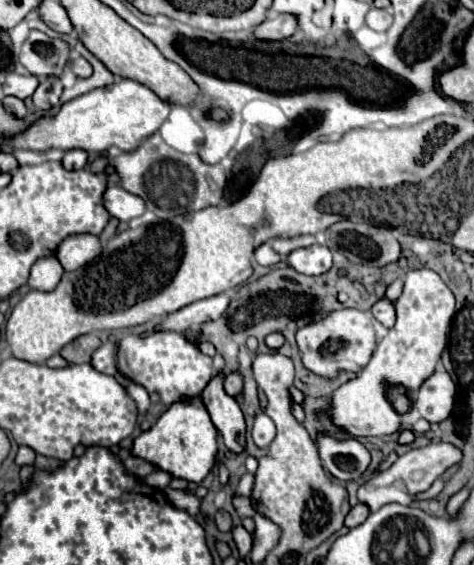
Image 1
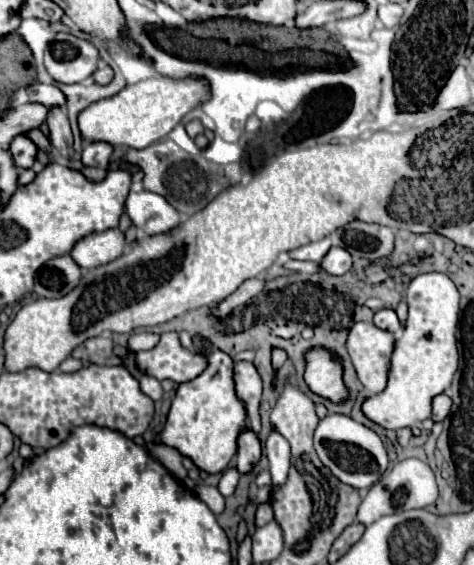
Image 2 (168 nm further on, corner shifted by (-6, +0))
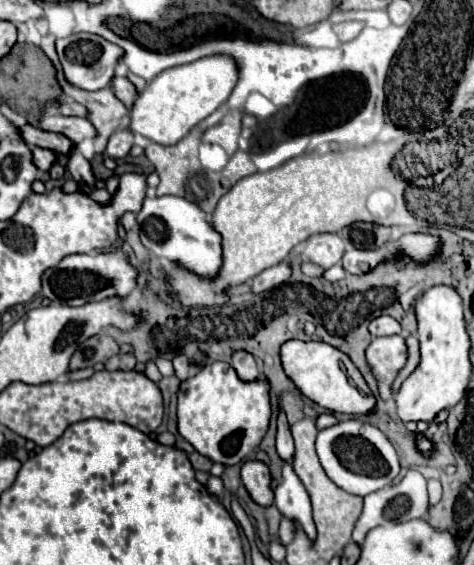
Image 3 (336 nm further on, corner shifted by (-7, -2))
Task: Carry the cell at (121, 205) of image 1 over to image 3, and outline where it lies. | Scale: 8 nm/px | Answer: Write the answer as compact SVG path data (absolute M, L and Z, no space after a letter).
M179 196L145 198L143 208L137 214L137 222L141 226L141 242L155 256L181 264L183 268L189 268L191 272L203 278L211 278L215 276L215 272L219 272L221 264L219 234L211 228L207 214L189 200L183 200Z

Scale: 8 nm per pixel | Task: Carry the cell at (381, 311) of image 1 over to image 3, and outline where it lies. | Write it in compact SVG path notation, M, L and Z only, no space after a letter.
M379 316L369 324L369 332L373 336L391 336L401 334L401 324L391 316Z

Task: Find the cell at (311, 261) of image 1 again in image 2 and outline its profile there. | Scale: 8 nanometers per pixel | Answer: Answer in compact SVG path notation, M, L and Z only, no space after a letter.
M332 248L326 258L322 260L322 270L328 272L328 274L334 274L334 276L342 276L346 274L348 270L352 268L352 256L348 250L344 248Z

